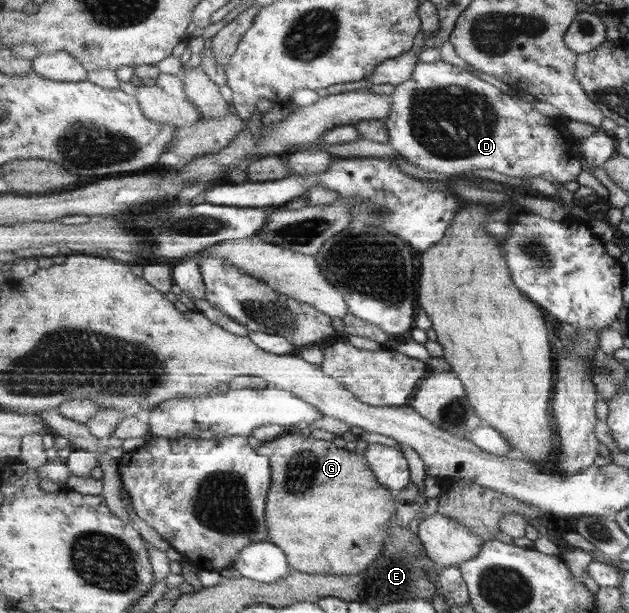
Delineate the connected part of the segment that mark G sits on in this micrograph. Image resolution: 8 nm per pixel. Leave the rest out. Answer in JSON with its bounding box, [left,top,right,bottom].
[257,431,398,575]

